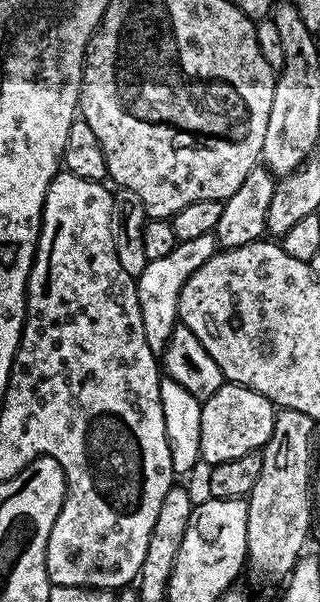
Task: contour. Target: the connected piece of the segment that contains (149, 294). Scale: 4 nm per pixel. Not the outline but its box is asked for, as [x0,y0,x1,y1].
[136,233,219,355]

